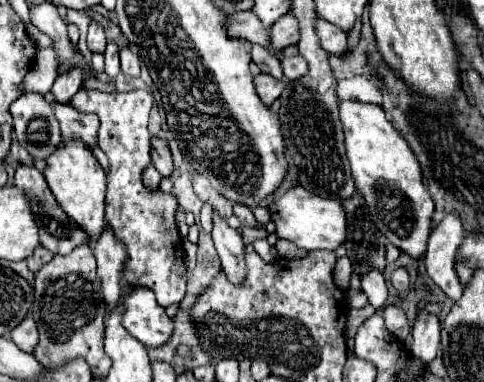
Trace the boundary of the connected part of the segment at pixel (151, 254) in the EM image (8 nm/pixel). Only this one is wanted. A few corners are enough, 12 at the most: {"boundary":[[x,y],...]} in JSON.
{"boundary":[[80,89],[110,161],[106,219],[122,279],[186,295],[178,199],[142,183],[152,93]]}

